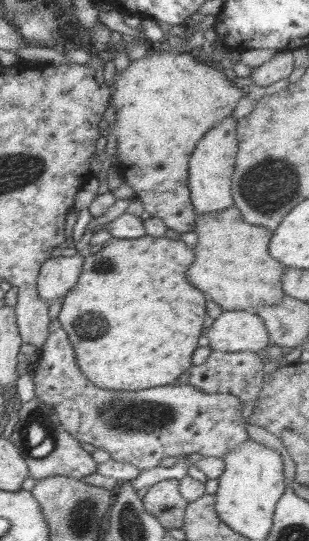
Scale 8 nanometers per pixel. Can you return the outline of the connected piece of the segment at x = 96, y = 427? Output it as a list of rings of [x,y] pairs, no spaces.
[[[52,319],[48,336],[39,350],[34,373],[35,398],[55,410],[63,429],[81,443],[88,443],[110,453],[112,459],[128,463],[137,469],[146,470],[161,465],[167,456],[182,457],[189,454],[202,454],[204,457],[227,455],[231,450],[241,447],[248,439],[245,421],[241,415],[243,402],[234,395],[205,393],[188,382],[139,391],[115,391],[92,384],[76,362],[76,352],[61,327],[58,319]]]

